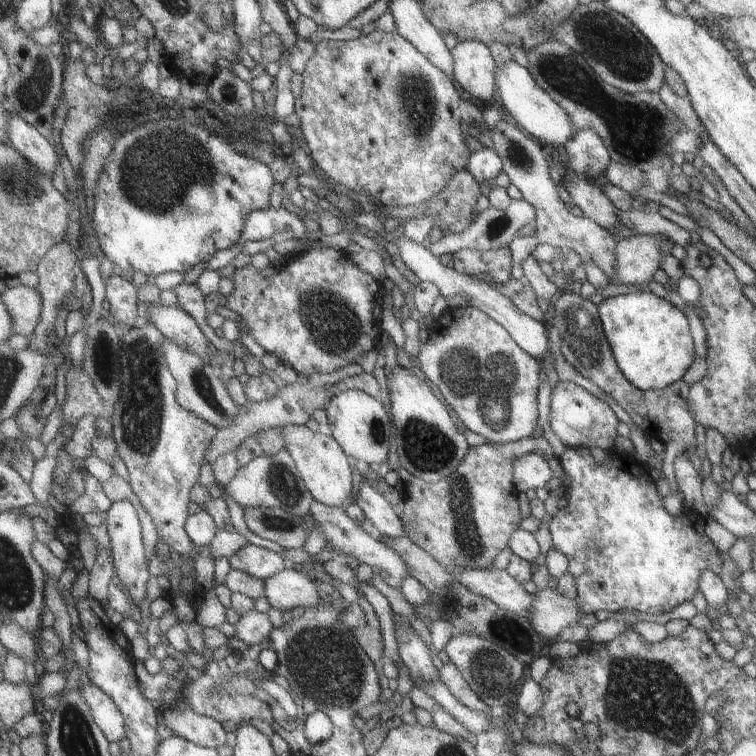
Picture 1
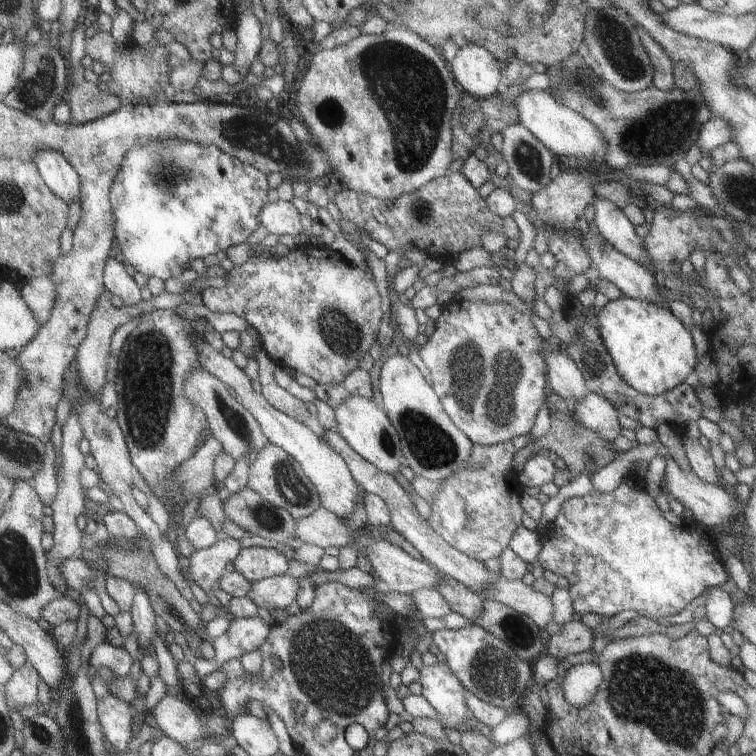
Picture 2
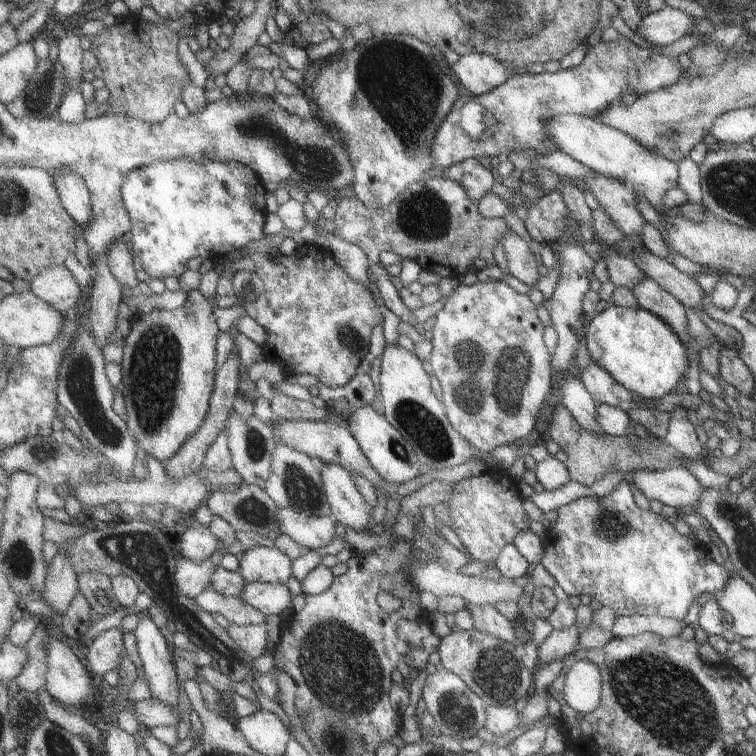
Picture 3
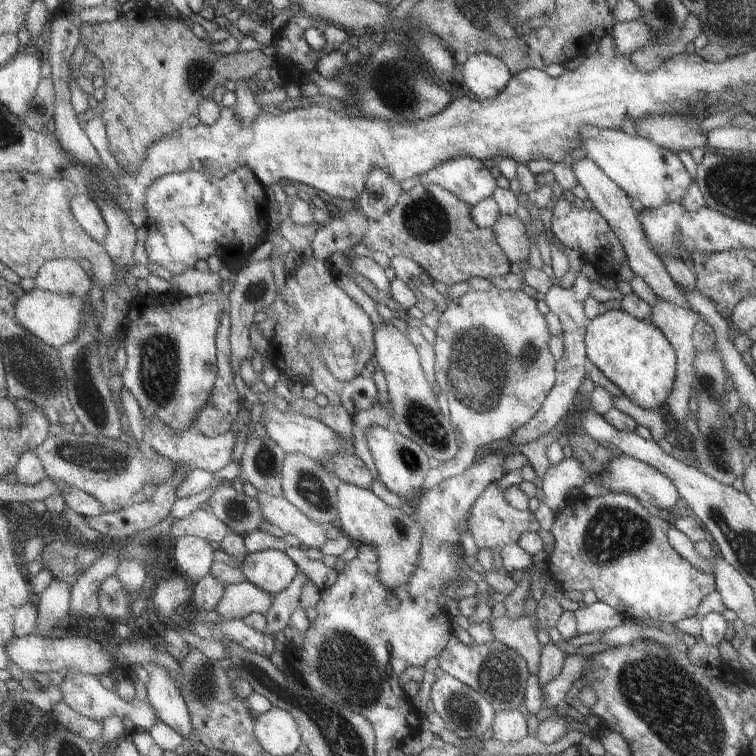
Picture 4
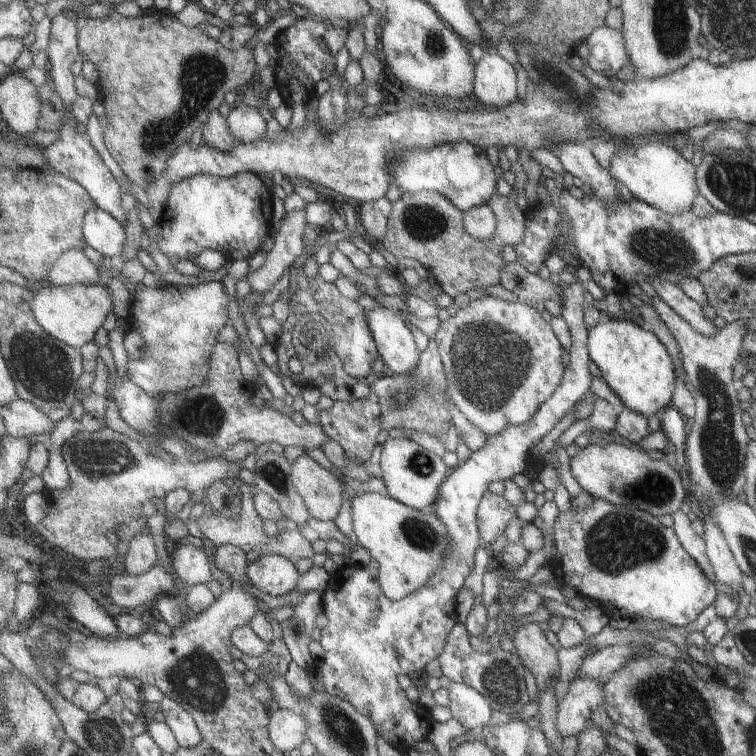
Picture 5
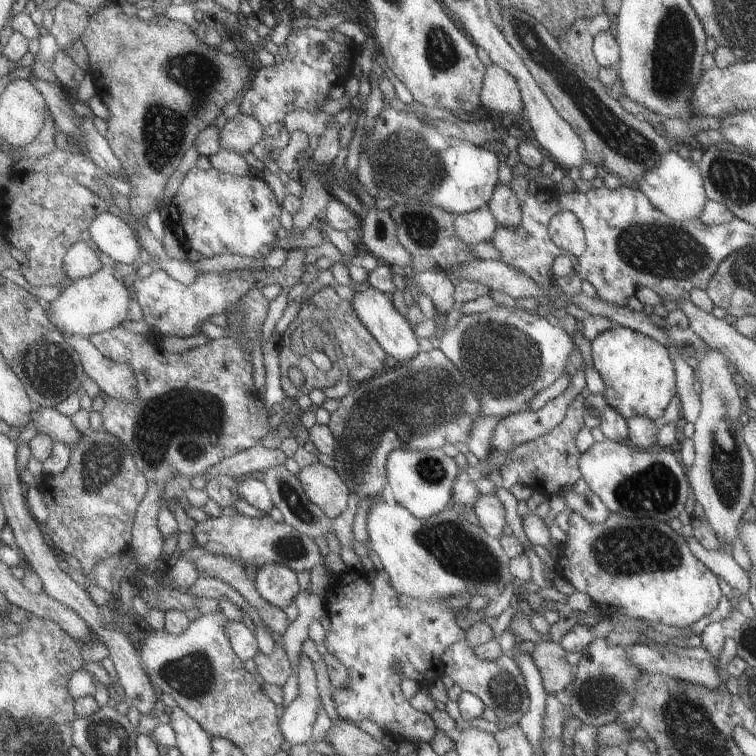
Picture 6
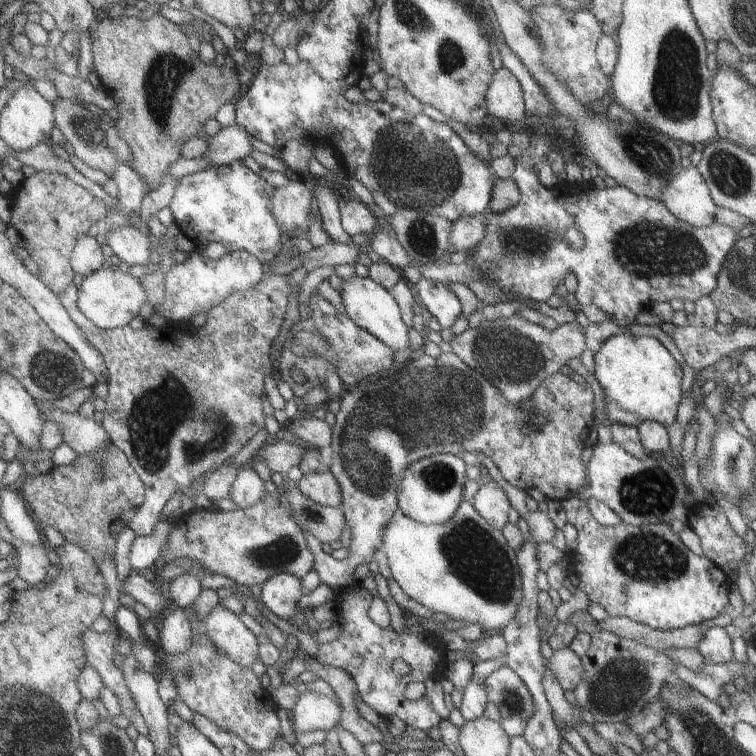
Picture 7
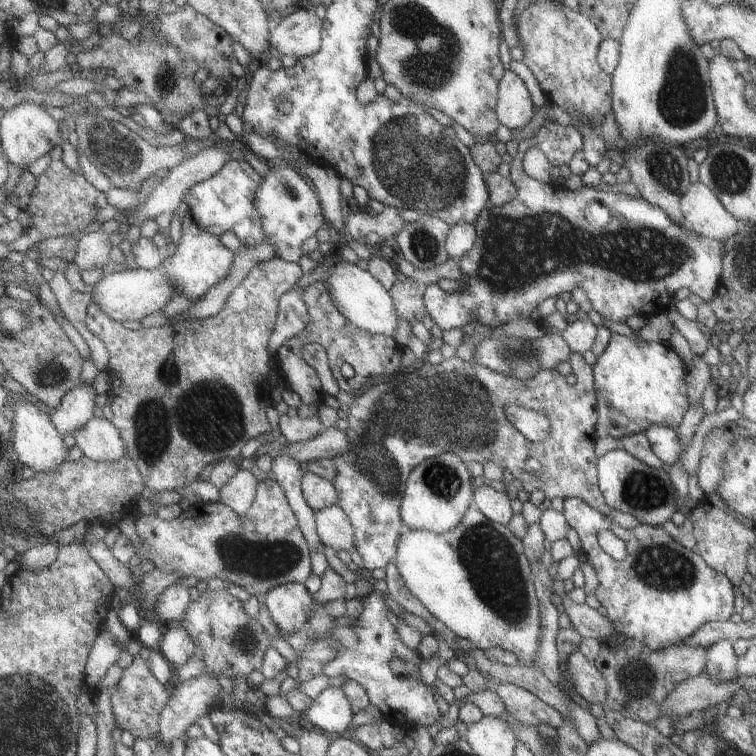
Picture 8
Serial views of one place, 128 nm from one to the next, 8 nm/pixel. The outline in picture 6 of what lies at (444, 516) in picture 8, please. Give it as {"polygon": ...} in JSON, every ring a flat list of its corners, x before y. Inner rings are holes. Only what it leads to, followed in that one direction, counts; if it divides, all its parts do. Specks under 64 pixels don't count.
{"polygon":[[394,448,385,461,385,484,398,505,415,518,429,518,451,505,451,484,459,472,453,458,440,449,409,450]]}

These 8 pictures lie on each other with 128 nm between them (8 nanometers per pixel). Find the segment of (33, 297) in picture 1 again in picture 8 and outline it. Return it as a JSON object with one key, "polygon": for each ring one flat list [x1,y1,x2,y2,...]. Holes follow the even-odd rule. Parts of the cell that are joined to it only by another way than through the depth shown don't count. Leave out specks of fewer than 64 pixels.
{"polygon":[[103,229,85,234,77,243,77,254,74,263,79,270,95,270,103,268,111,261,109,254,113,245,109,240,111,234]]}

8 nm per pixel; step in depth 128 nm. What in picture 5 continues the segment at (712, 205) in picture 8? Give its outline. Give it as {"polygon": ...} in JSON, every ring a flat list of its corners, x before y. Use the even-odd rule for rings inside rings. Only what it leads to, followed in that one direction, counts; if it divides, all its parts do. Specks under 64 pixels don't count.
{"polygon":[[651,138,646,140,645,144,637,144,637,146,614,148,611,162,607,166,607,172,613,180,623,184,634,198,669,214,689,212,691,210,691,202,693,202,693,198,698,193,695,184,694,166,681,157,677,149,674,149,669,144,662,143,660,138]]}

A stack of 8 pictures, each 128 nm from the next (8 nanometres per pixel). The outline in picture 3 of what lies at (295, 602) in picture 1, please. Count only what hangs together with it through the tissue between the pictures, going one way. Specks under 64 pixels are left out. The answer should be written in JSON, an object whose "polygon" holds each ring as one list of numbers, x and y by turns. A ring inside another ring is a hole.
{"polygon":[[261,581,244,582,241,594,243,604,257,609,264,616,279,615,290,605,291,595,285,584,267,584]]}

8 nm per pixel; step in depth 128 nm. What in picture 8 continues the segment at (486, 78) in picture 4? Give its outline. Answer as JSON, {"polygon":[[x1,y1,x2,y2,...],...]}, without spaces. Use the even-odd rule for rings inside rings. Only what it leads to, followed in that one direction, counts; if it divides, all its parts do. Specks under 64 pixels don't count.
{"polygon":[[504,70,497,84,497,100,495,101,495,116,499,124,513,130,526,126,536,108,529,100,525,84,513,71]]}

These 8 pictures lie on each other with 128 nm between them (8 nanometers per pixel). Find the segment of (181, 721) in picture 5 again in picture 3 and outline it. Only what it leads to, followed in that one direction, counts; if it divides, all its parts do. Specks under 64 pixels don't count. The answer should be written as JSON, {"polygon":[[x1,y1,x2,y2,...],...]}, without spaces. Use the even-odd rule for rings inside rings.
{"polygon":[[147,612,133,630,136,649,142,661,142,675,146,678,151,697,171,706,179,705,179,680,173,656,169,652,169,642,165,640,161,629,151,620]]}

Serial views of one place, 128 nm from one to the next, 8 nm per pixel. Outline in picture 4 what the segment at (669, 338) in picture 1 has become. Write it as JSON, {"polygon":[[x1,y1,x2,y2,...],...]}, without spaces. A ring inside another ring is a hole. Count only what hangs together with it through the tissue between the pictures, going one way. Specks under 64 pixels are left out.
{"polygon":[[621,309,601,311,587,324,583,342,588,365,595,366,635,406,645,410,663,407,673,388,676,358,669,341,650,321,633,318]]}

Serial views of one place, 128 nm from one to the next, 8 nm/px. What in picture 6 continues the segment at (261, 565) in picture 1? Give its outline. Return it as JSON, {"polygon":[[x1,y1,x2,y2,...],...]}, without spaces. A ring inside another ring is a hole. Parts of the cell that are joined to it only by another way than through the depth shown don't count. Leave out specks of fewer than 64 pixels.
{"polygon":[[263,564,261,568,255,569,253,580,259,596,281,610,299,590,295,571,281,564]]}

